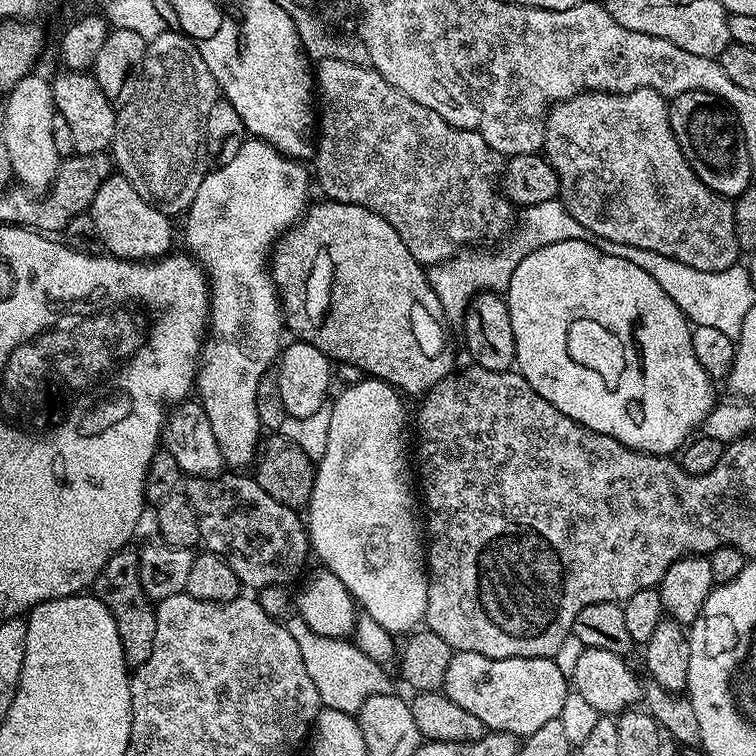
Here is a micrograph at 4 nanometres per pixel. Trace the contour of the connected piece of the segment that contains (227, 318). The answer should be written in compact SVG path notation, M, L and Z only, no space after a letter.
M255 138L245 139L244 145L230 158L230 162L213 167L205 175L202 186L198 186L198 194L194 202L189 206L186 213L188 221L184 224L184 240L188 243L187 251L191 253L197 262L204 267L204 275L208 277L208 286L210 289L210 311L208 313L208 327L206 329L206 339L200 350L200 363L196 374L195 391L198 393L198 402L206 410L206 418L210 418L210 427L214 430L214 438L218 438L218 450L222 450L222 458L225 465L232 470L244 470L244 468L253 463L258 455L258 449L262 443L262 429L258 422L258 406L256 405L256 391L258 382L269 371L268 363L277 359L281 351L280 328L282 332L282 309L278 299L276 285L273 284L270 272L269 256L270 249L276 241L304 215L309 207L308 200L308 180L310 184L310 172L304 169L305 165L301 161L292 159L291 156L285 156L273 146L264 140Z

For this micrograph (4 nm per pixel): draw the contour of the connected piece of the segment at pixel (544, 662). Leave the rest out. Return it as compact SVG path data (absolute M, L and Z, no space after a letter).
M453 651L450 666L446 666L446 678L442 691L450 698L450 702L455 702L457 706L462 706L462 710L482 718L485 729L508 732L514 737L523 738L534 734L534 730L539 730L541 726L546 726L546 722L559 720L562 706L566 703L570 691L570 680L562 674L562 670L558 670L555 659L547 656L486 658L482 654L473 652Z

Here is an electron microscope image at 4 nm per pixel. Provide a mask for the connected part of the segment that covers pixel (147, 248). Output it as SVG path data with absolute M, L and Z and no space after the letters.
M113 174L98 186L98 194L94 194L94 202L90 209L94 218L94 226L98 226L98 238L102 238L104 252L117 256L120 260L147 262L159 260L161 256L169 255L172 248L173 221L166 214L159 212L125 176Z

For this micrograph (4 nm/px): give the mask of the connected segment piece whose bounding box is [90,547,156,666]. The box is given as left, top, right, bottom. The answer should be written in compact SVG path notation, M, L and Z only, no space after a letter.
M131 547L116 552L102 566L98 578L92 583L91 595L100 599L110 610L114 622L118 626L118 638L122 638L122 650L128 665L138 666L150 658L150 650L154 650L154 630L156 629L156 609L150 603L148 595L140 585L140 558Z

